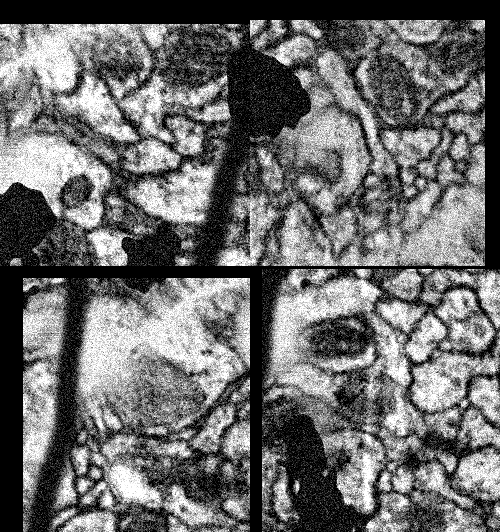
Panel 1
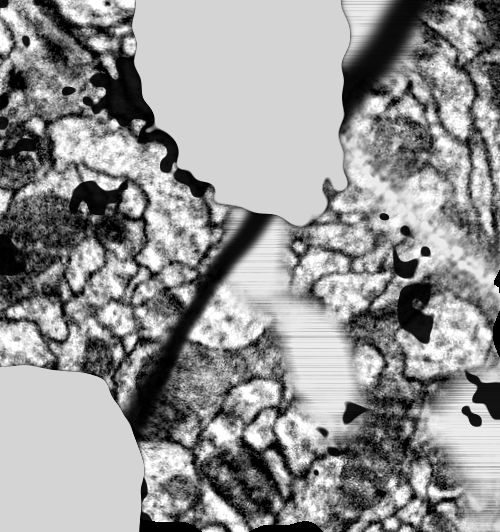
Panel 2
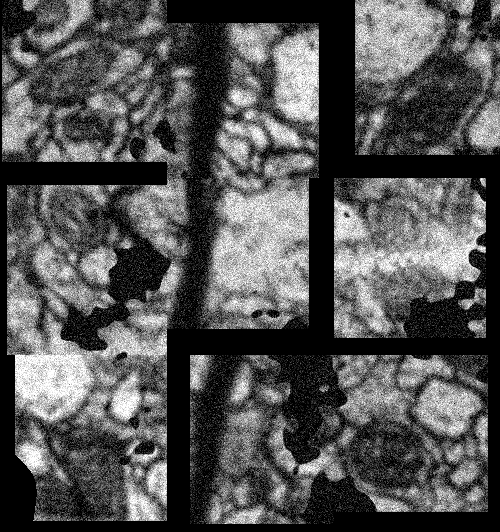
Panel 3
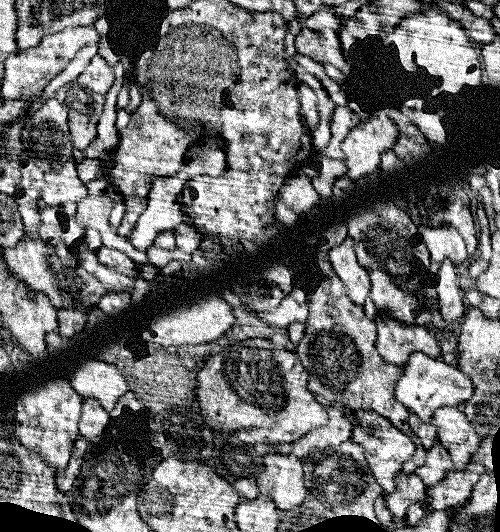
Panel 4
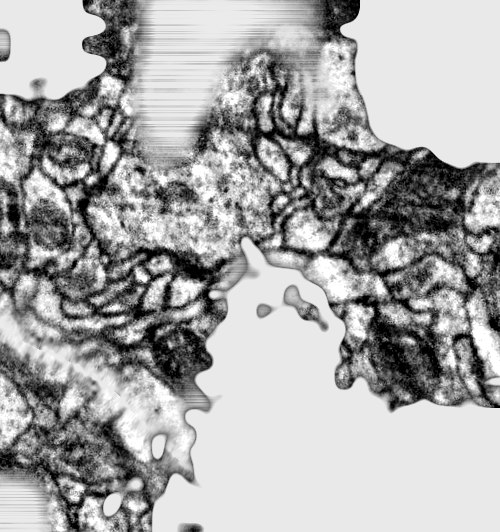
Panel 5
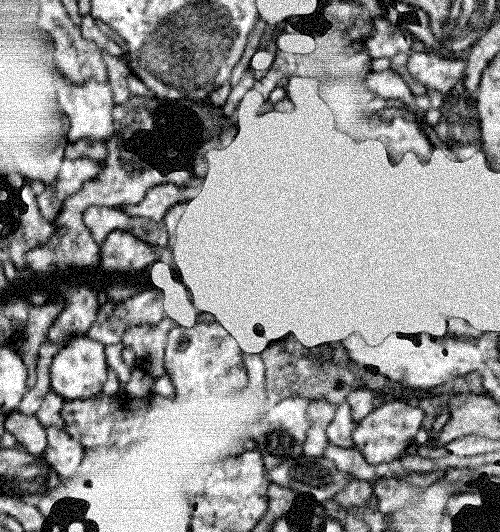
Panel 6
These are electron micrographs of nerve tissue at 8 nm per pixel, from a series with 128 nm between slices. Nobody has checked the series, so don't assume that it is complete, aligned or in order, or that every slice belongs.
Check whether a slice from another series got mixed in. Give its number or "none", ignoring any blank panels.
none

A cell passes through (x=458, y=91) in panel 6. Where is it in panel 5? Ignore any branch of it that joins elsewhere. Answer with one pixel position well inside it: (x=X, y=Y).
(x=67, y=161)

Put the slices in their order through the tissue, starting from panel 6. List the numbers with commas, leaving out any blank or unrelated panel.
6, 1, 5, 3, 2, 4

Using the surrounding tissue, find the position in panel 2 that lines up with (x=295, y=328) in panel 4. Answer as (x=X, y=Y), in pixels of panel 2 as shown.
(x=130, y=333)

